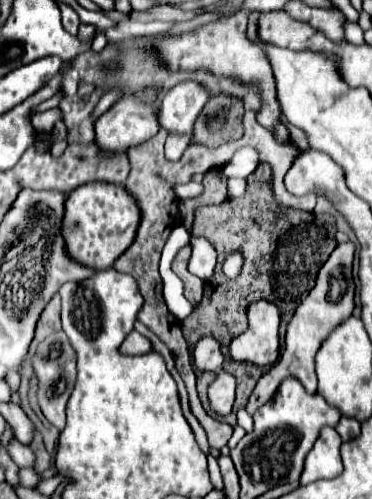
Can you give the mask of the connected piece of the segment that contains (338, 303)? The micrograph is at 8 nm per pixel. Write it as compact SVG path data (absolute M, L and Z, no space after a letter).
M342 242L326 260L326 264L322 266L322 270L318 272L316 278L316 286L312 288L312 292L306 296L306 300L298 306L298 310L294 312L290 324L288 324L288 332L286 332L286 346L284 352L280 354L278 362L266 372L262 374L262 378L256 382L254 392L250 394L250 400L246 404L248 412L254 414L258 410L258 406L266 404L274 392L278 390L280 382L284 378L288 378L290 374L298 376L298 380L306 386L306 390L316 392L316 372L314 372L314 356L320 348L320 344L326 340L326 336L334 330L334 326L342 324L346 318L352 316L354 310L354 294L356 294L356 284L352 278L352 260L354 260L354 250L356 246L352 242Z

